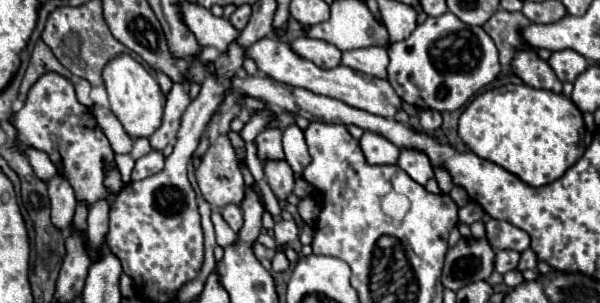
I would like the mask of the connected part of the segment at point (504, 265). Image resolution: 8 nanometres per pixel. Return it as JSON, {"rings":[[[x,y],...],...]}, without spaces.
{"rings":[[[497,251],[495,253],[495,269],[501,275],[507,273],[507,271],[513,271],[513,269],[517,269],[519,259],[521,259],[519,251]]]}

